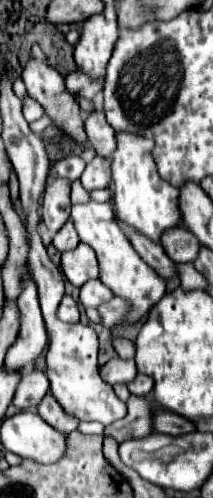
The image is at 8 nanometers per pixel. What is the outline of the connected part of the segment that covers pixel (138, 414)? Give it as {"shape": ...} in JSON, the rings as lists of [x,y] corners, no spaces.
{"shape":[[[130,395],[126,405],[128,405],[128,415],[106,427],[106,435],[112,435],[118,443],[132,437],[150,435],[152,421],[156,415],[156,405],[150,395],[144,395],[144,397]]]}

